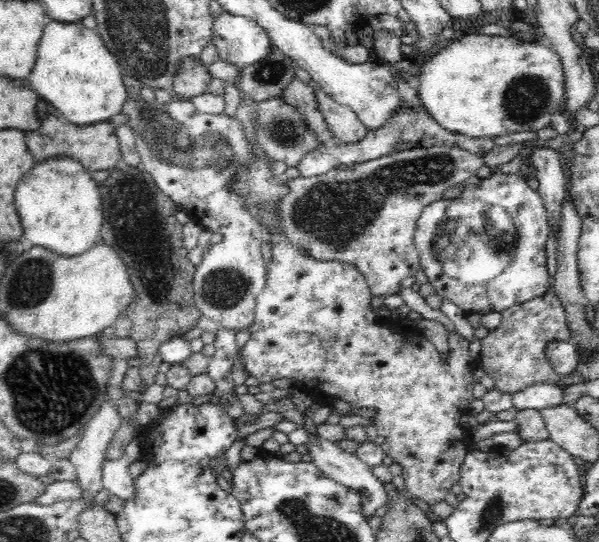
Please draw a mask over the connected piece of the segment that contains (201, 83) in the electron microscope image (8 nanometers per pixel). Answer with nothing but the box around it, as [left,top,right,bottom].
[173,57,213,100]

